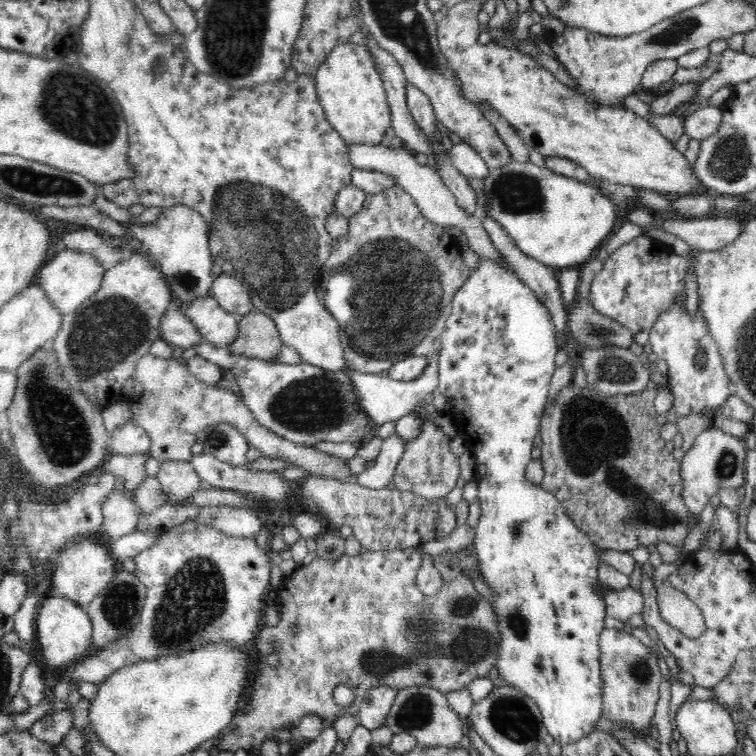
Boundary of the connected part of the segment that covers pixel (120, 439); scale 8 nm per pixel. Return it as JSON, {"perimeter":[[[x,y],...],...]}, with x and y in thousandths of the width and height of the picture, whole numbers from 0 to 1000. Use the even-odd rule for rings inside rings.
{"perimeter":[[[175,554],[144,573],[143,591],[148,601],[193,601],[198,590],[198,575]]]}

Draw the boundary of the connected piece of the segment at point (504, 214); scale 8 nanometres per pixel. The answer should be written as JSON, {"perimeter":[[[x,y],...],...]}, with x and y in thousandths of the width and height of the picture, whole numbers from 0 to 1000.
{"perimeter":[[[676,212],[663,222],[651,224],[639,243],[640,257],[646,261],[643,284],[672,306],[672,311],[694,337],[735,358],[775,347],[780,336],[812,307],[817,291],[819,275],[796,251],[780,241],[765,241],[738,231],[724,221],[714,222],[702,213]]]}

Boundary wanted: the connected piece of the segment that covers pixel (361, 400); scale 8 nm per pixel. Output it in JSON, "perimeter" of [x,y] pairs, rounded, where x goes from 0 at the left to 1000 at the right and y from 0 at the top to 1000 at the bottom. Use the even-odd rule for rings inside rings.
{"perimeter":[[[574,475],[565,476],[565,485],[558,495],[548,503],[536,505],[521,505],[516,499],[505,499],[500,493],[463,491],[466,512],[474,522],[474,536],[484,544],[484,549],[492,557],[495,569],[500,569],[508,558],[525,557],[529,552],[537,550],[548,544],[550,534],[561,530],[561,524],[578,516],[581,487]]]}

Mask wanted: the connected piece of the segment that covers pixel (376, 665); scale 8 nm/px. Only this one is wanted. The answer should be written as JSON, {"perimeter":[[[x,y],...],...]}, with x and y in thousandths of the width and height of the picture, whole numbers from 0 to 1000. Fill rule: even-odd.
{"perimeter":[[[545,725],[537,728],[505,728],[505,730],[479,729],[474,735],[455,733],[447,741],[427,741],[418,737],[410,746],[398,747],[374,766],[368,776],[368,787],[364,794],[365,799],[370,802],[368,807],[370,820],[365,828],[349,825],[339,836],[337,844],[331,853],[339,860],[339,868],[336,868],[339,896],[337,902],[331,902],[331,926],[328,926],[323,937],[312,939],[312,944],[307,947],[307,955],[302,958],[302,963],[291,968],[288,974],[290,984],[283,988],[288,992],[304,992],[306,995],[315,991],[327,993],[333,989],[344,989],[345,984],[351,979],[358,978],[358,974],[365,967],[384,966],[382,962],[386,959],[394,960],[397,951],[405,946],[421,946],[431,958],[440,955],[447,946],[471,947],[478,929],[483,925],[485,913],[492,909],[508,906],[522,911],[536,911],[545,907],[561,907],[575,910],[585,918],[593,918],[594,915],[614,911],[628,897],[643,896],[646,889],[655,882],[661,856],[661,832],[659,832],[659,819],[656,819],[651,799],[630,782],[624,767],[619,762],[611,761],[606,751],[597,753],[587,742],[578,741],[578,738],[574,738],[574,747],[585,761],[586,775],[582,778],[582,783],[577,783],[577,787],[561,787],[552,775],[552,757],[558,747],[558,742],[560,733]],[[389,825],[394,831],[393,837],[386,837]],[[361,864],[368,864],[370,870],[370,881],[366,884],[358,884],[353,881],[349,873],[344,873],[345,869],[351,870]],[[447,905],[456,905],[468,917],[470,923],[462,935],[454,935],[442,927],[439,918]]]}

